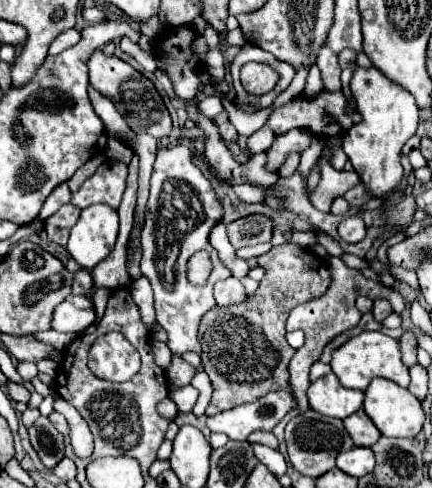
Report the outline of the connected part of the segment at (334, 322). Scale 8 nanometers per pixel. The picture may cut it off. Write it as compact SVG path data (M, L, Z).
M328 257L328 271L332 273L332 285L328 287L328 293L324 293L324 297L318 297L316 301L308 301L304 305L298 305L296 309L292 309L290 317L288 317L288 323L286 323L286 331L296 331L296 329L302 329L306 333L306 343L296 351L296 355L292 357L290 361L290 387L292 391L296 393L296 399L298 399L298 407L300 411L304 413L308 409L308 397L306 397L306 389L310 385L310 379L308 379L308 373L310 373L310 367L314 361L320 359L324 347L340 333L352 329L358 325L360 321L360 311L356 309L356 299L360 295L368 297L368 299L388 299L392 301L392 307L396 313L400 313L404 309L404 299L402 295L392 289L392 287L386 287L376 281L370 281L366 279L358 269L350 269L344 265L344 261L340 257Z

